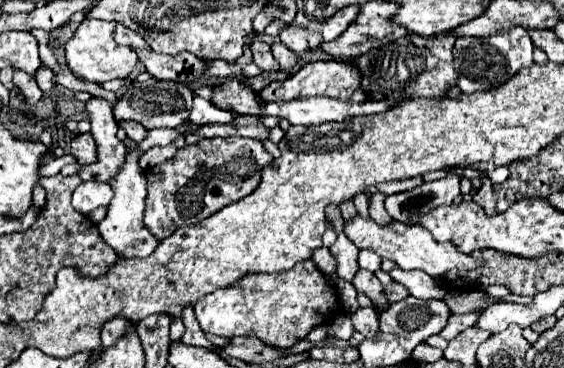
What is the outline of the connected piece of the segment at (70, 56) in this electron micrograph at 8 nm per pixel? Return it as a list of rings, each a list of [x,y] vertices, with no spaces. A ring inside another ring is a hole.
[[[83,20],[75,30],[73,38],[65,44],[65,60],[67,68],[81,80],[103,84],[113,78],[127,78],[137,64],[137,54],[129,46],[119,46],[113,40],[115,22],[103,20]]]

